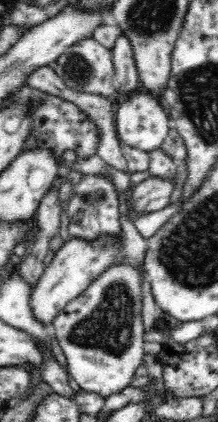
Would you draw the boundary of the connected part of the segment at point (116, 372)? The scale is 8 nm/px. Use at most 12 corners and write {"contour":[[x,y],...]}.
{"contour":[[105,270],[54,321],[72,378],[109,398],[145,350],[139,271]]}

